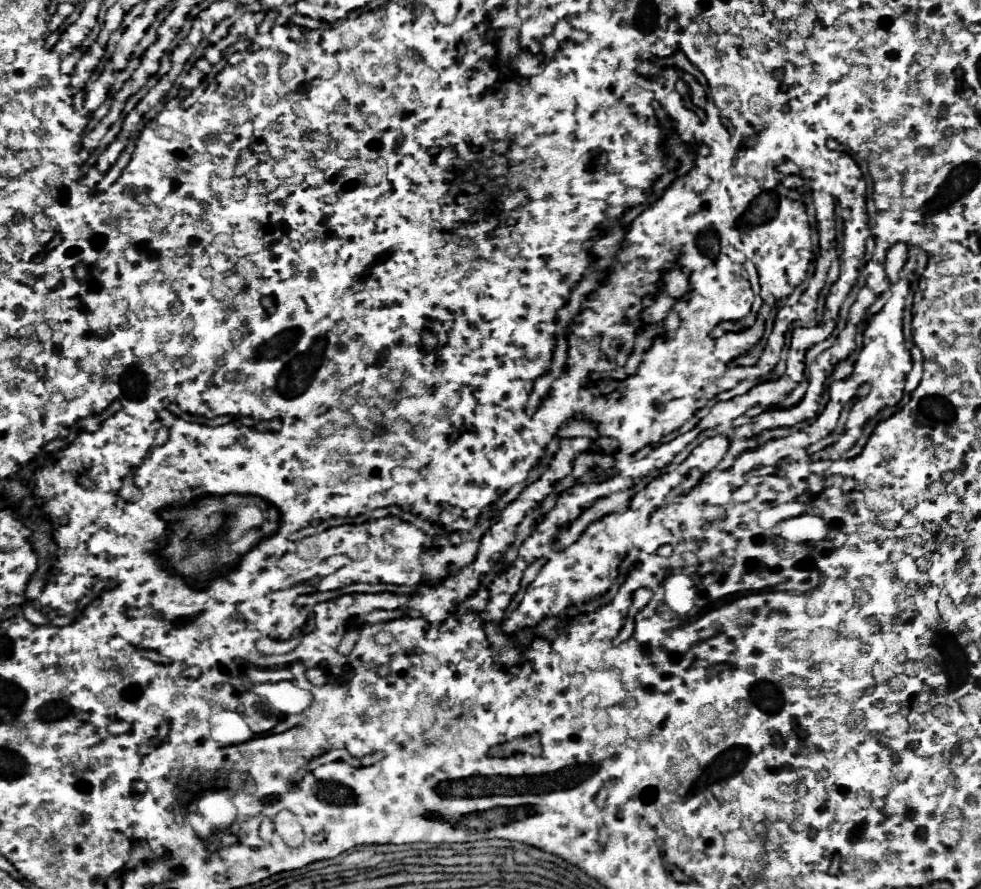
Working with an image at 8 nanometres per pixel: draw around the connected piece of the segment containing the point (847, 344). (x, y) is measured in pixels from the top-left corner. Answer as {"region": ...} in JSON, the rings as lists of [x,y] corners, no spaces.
{"region":[[[848,323],[844,330],[837,337],[838,343],[835,343],[831,348],[824,350],[812,365],[817,363],[826,363],[827,361],[834,361],[839,356],[848,357],[853,350],[857,348],[855,342],[855,335],[857,333],[857,326]]]}

